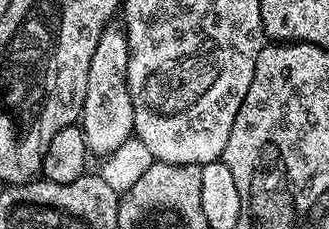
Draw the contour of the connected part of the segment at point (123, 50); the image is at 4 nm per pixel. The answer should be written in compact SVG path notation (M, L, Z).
M111 23L100 35L96 52L92 55L92 67L88 69L88 95L84 95L84 107L80 128L86 137L86 148L91 154L109 155L120 147L134 131L132 95L128 91L128 45L125 28Z

